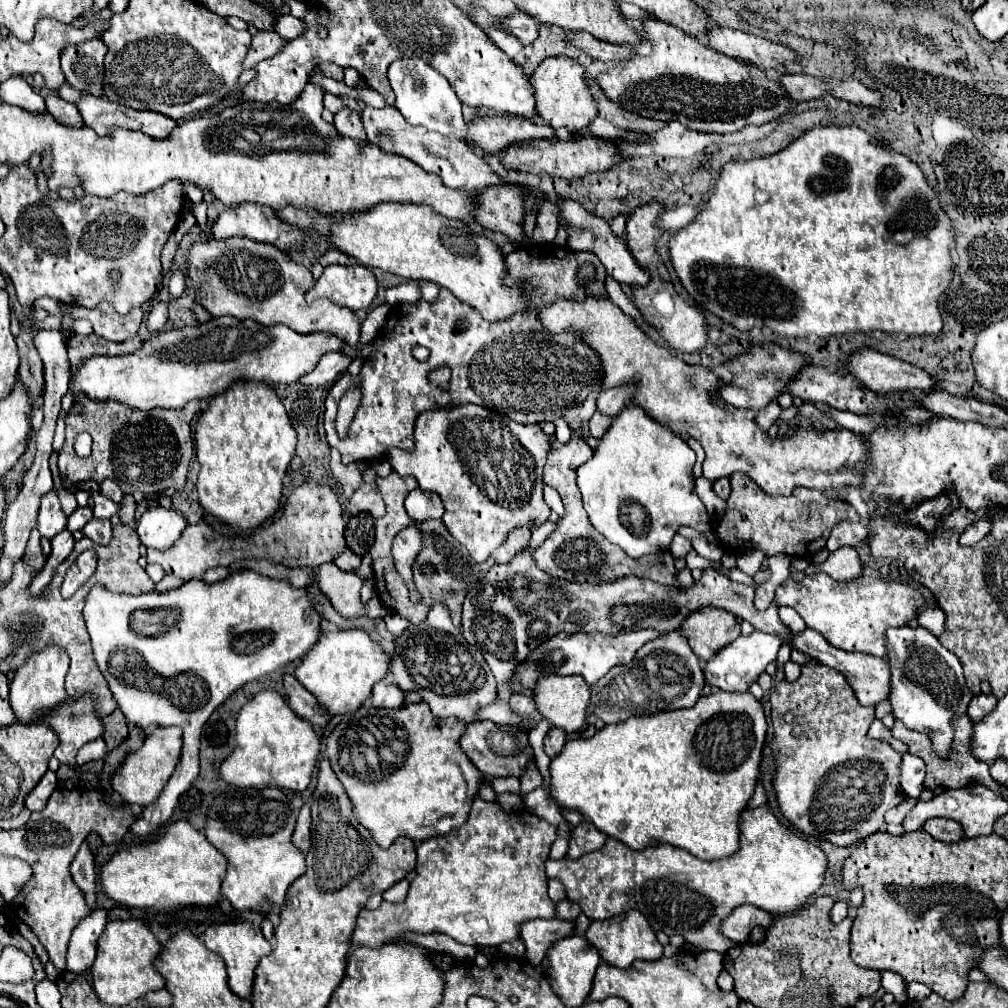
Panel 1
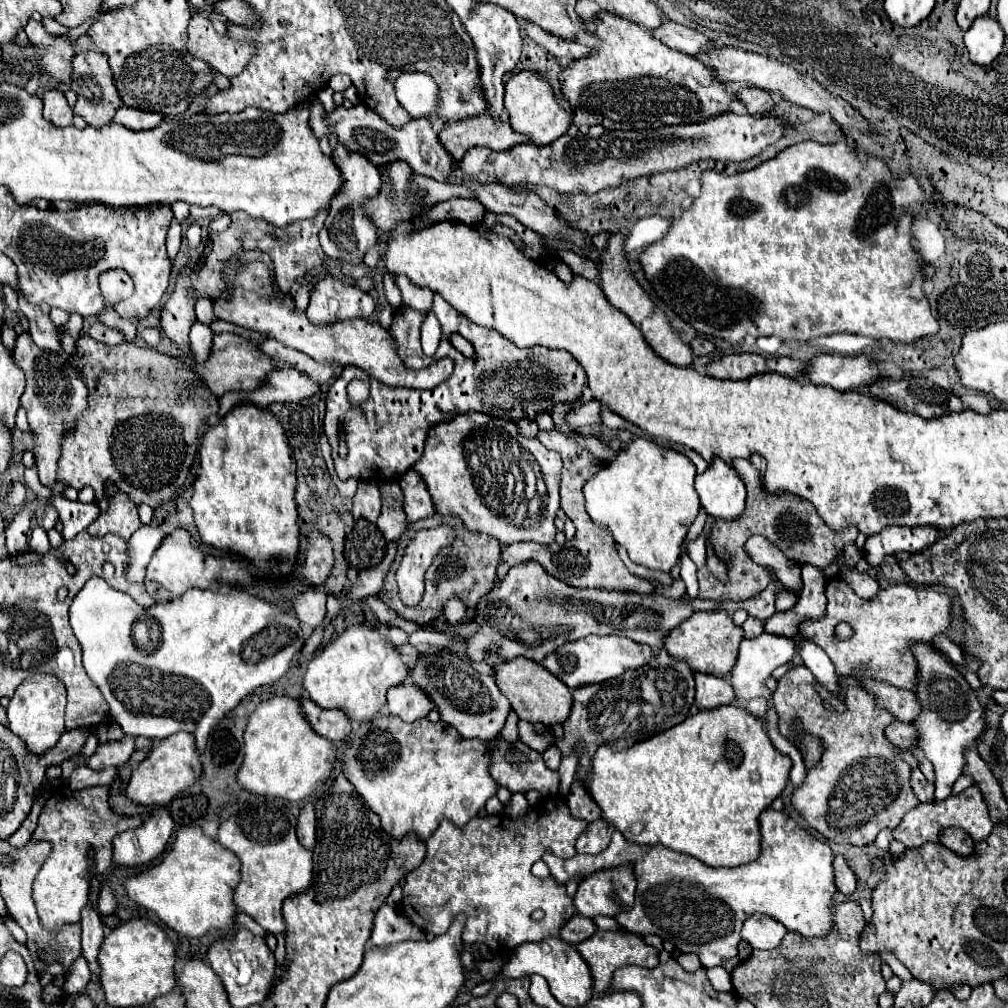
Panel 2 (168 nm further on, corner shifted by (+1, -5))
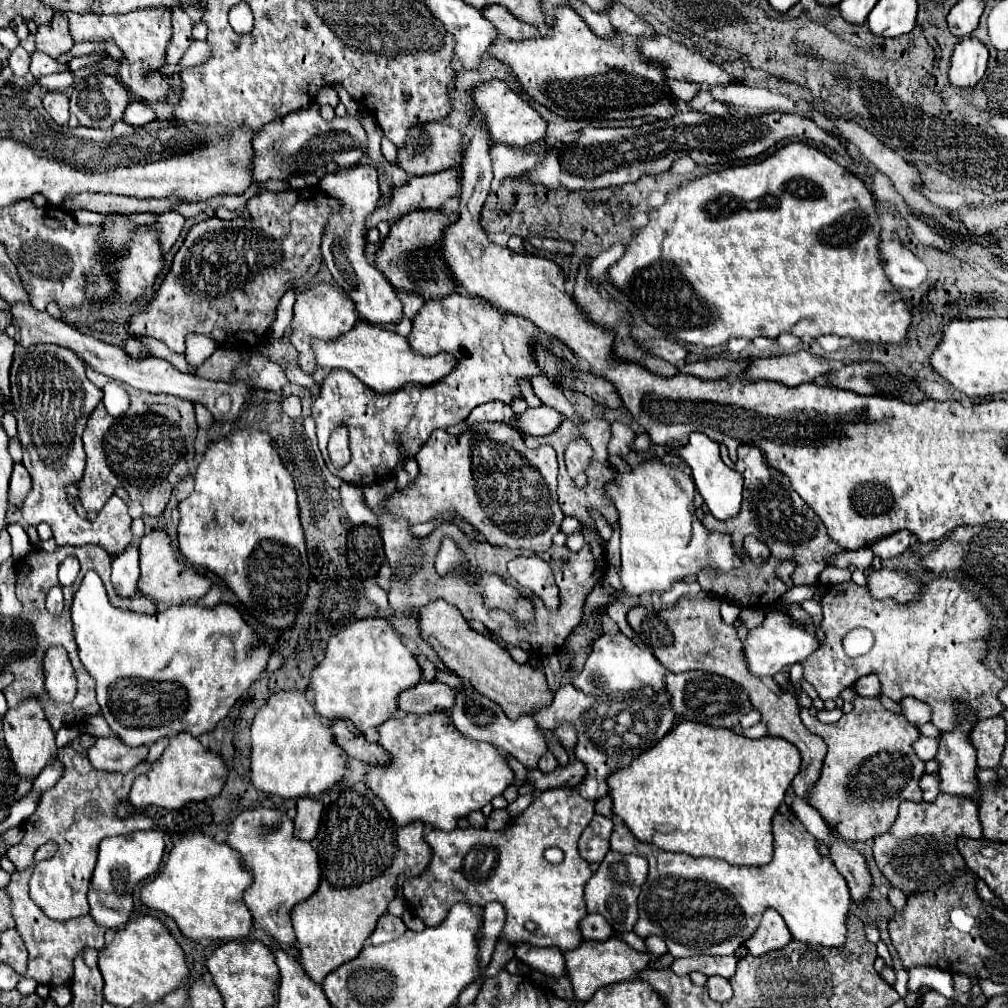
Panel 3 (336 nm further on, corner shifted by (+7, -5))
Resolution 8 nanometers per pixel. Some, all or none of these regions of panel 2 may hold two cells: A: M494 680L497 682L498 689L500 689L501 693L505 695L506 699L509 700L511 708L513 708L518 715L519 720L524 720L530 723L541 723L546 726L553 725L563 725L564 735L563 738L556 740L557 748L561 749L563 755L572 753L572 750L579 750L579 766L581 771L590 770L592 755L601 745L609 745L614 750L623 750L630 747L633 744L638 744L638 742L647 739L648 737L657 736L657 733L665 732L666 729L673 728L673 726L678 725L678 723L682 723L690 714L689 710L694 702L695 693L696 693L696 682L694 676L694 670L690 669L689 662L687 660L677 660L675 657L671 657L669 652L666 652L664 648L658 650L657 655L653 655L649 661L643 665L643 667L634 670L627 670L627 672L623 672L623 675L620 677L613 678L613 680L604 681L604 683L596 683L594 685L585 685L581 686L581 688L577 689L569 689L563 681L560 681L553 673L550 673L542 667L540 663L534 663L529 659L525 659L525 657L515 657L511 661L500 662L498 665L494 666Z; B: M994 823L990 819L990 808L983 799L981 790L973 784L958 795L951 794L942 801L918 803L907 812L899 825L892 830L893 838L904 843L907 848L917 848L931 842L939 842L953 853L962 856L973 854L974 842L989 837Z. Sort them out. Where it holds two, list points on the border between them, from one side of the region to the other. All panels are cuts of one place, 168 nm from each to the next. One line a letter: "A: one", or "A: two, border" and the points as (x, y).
A: two, border (572, 689), (570, 713), (561, 723)
B: two, border (938, 841), (938, 833), (946, 826), (962, 828), (974, 841)

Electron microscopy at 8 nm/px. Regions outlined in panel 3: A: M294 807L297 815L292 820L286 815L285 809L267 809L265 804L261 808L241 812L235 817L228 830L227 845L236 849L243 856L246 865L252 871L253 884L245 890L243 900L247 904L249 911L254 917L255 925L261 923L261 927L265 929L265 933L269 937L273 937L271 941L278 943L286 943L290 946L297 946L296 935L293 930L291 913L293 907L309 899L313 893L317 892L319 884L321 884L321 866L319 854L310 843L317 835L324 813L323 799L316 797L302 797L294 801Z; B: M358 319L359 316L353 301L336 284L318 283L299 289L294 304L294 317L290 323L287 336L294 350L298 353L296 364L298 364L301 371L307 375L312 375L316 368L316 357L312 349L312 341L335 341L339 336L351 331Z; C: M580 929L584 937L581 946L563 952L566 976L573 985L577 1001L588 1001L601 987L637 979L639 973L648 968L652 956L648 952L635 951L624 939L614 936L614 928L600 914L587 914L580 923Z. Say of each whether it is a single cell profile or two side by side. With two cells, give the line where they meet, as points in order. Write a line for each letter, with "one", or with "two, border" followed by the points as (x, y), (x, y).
A: two, border (294, 820), (293, 833), (300, 838), (310, 841)
B: one
C: two, border (613, 936), (600, 941), (594, 939), (584, 940)

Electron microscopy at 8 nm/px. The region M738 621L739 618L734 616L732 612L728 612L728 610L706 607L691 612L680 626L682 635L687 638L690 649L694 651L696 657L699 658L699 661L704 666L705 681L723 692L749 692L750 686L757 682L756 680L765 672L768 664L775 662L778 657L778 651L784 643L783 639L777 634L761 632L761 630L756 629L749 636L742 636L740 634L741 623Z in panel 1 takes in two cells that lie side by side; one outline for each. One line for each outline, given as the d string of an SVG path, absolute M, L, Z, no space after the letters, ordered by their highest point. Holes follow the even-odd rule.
M706 607L691 612L681 624L682 635L702 664L740 637L739 618L723 608Z
M754 630L749 636L736 638L734 642L719 650L708 663L703 664L705 681L723 692L749 692L750 686L756 683L771 662L775 662L783 639L777 634Z

